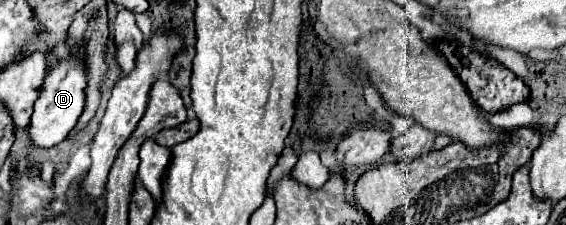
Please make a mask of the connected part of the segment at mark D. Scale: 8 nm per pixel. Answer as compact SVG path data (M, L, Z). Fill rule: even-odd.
M74 47L68 57L58 59L58 63L48 71L40 99L36 101L30 119L30 139L36 147L54 147L56 143L64 141L68 133L76 127L86 105L88 79L88 57L84 55L82 47Z

